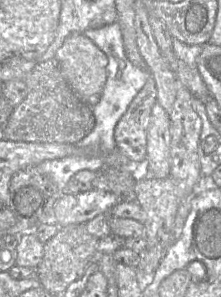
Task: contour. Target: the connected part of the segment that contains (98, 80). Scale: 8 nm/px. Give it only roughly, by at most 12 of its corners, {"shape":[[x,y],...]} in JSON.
{"shape":[[83,33],[55,55],[65,80],[95,106],[108,59]]}

